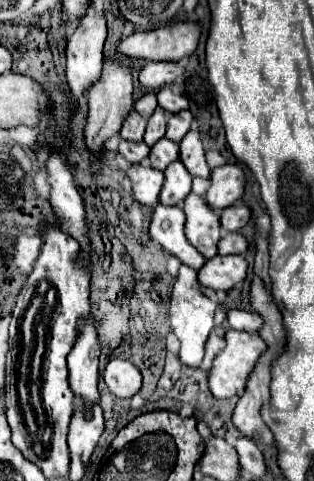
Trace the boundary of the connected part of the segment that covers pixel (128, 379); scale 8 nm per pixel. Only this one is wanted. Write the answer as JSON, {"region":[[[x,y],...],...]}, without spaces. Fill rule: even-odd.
{"region":[[[112,359],[104,369],[104,383],[116,397],[126,399],[140,391],[142,375],[130,361]]]}

